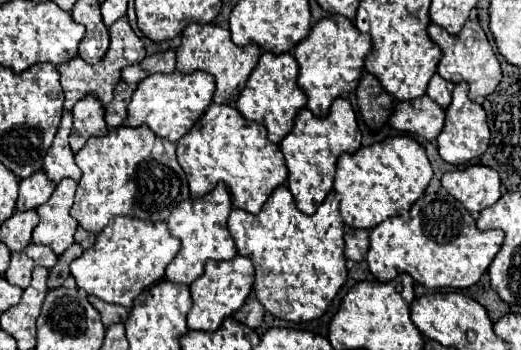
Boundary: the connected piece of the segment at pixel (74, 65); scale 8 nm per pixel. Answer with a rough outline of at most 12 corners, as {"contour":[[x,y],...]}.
{"contour":[[129,18],[111,28],[97,64],[81,56],[59,64],[65,108],[85,94],[113,98],[125,66],[145,58]]}

